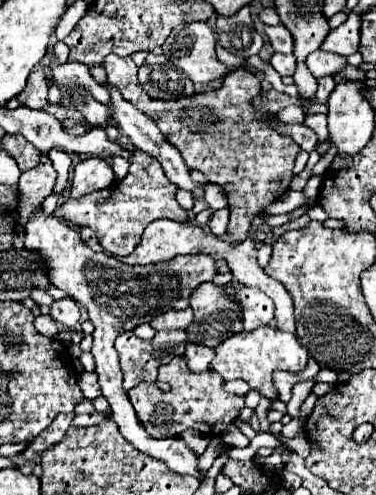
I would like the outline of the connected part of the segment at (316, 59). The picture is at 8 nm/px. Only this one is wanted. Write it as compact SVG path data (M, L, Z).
M321 49L313 51L307 57L307 67L311 69L311 73L319 79L319 77L327 77L327 75L337 75L341 69L345 69L347 65L347 57L335 55L335 53L325 53Z

